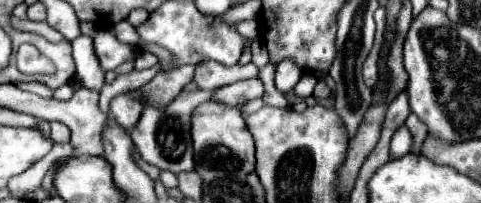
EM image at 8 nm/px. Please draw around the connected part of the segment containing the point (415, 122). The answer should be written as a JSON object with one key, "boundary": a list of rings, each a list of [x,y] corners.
{"boundary":[[[411,113],[406,122],[406,127],[412,134],[413,137],[413,146],[411,149],[411,153],[415,155],[419,155],[421,153],[421,146],[427,136],[427,128],[420,119],[414,113]]]}

